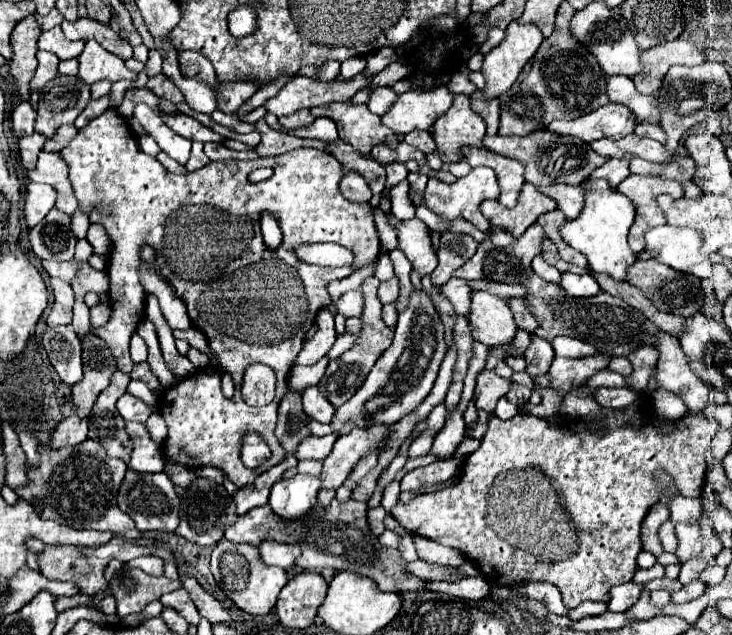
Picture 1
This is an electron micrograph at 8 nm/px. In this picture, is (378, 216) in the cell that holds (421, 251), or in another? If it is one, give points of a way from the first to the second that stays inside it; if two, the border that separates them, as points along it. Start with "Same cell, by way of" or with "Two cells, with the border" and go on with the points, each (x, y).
Two cells, with the border (386, 215), (386, 217), (390, 220), (390, 223), (394, 225), (395, 230), (397, 230), (398, 232), (397, 248)

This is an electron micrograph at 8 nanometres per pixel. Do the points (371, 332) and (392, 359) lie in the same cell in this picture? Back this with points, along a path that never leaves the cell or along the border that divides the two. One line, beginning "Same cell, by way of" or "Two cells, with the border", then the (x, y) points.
Two cells, with the border (362, 385), (367, 379), (371, 368), (379, 359), (379, 356), (382, 356), (383, 352), (387, 351), (387, 348), (392, 344), (394, 328)

